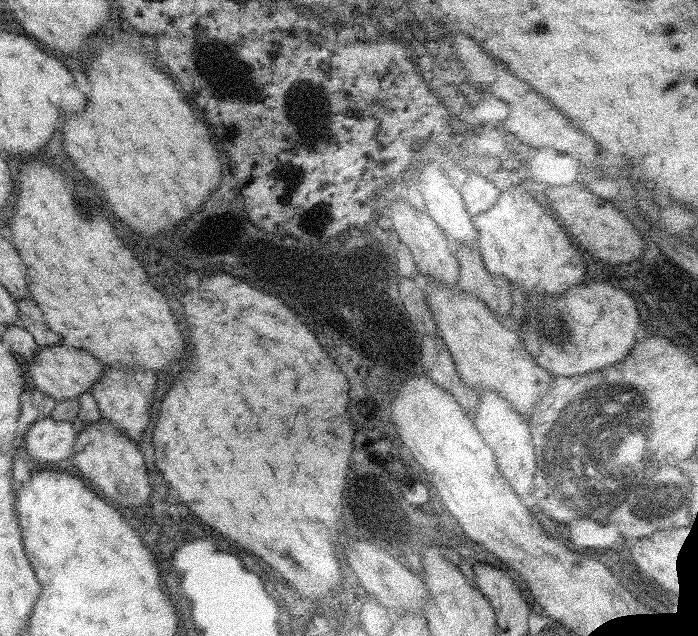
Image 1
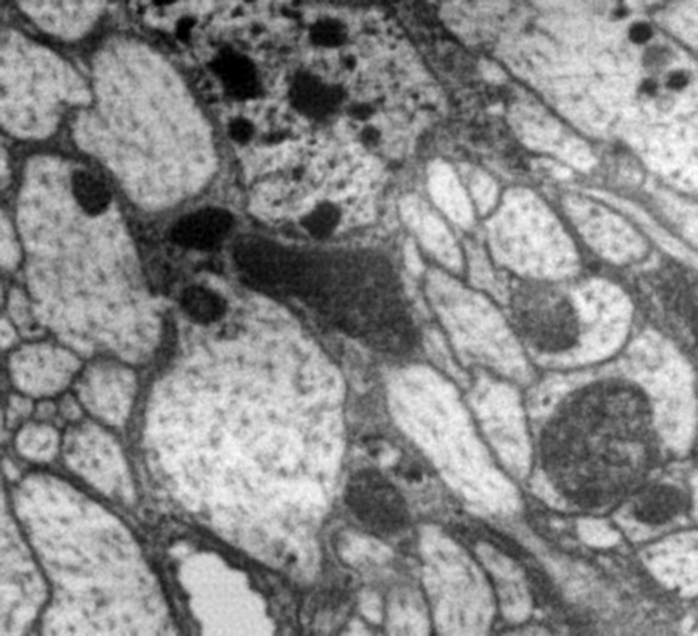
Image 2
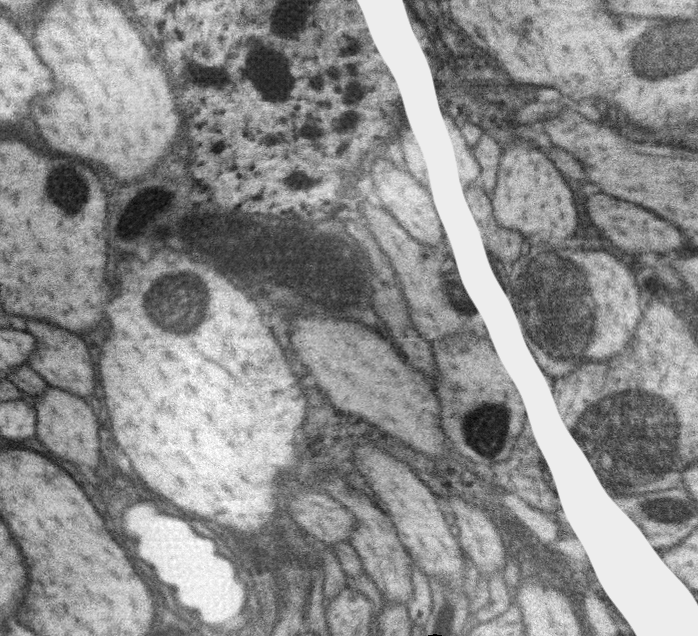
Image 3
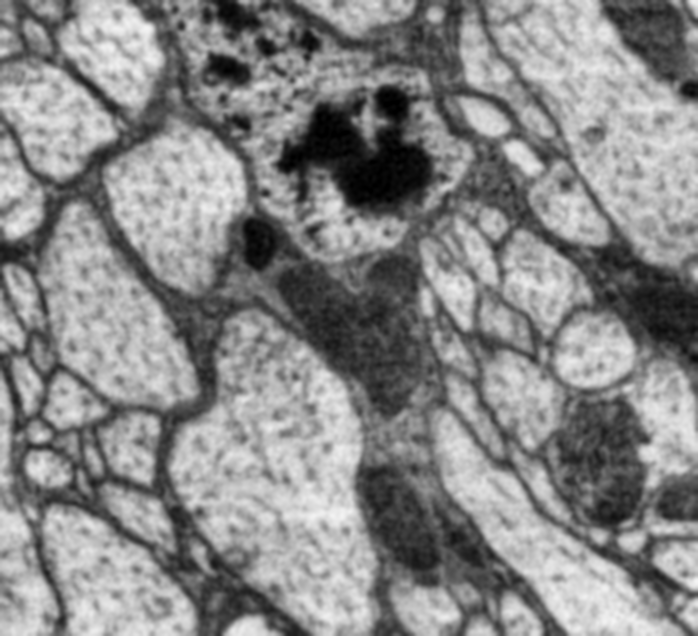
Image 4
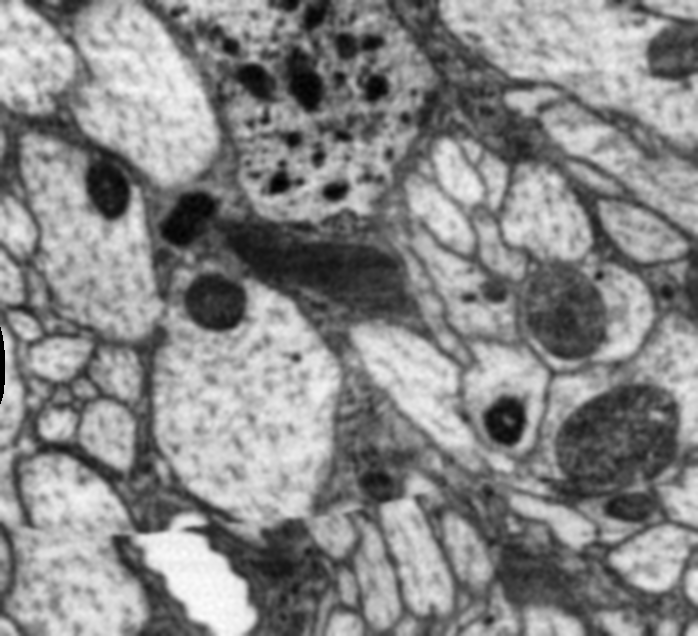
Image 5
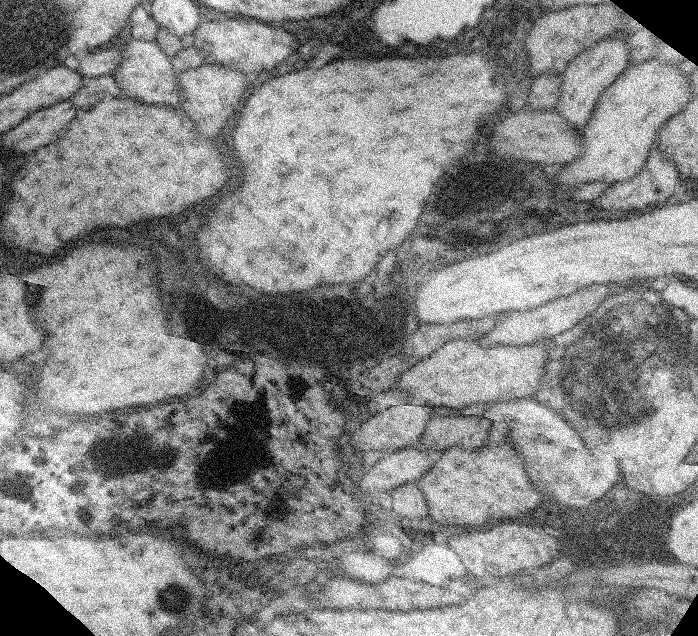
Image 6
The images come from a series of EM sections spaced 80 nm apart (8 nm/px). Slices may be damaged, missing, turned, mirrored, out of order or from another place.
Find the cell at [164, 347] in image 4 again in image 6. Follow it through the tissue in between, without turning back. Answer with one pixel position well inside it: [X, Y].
[119, 159]

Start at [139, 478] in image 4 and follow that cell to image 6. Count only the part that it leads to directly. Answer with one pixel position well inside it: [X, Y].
[207, 96]

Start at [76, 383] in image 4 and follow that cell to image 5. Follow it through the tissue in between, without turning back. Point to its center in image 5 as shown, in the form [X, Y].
[61, 358]

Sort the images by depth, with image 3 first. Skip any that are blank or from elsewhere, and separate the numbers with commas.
3, 5, 2, 1, 6, 4

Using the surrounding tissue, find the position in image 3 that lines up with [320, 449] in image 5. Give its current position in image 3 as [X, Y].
[293, 466]

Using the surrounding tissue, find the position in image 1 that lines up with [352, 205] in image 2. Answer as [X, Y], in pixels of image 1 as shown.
[342, 201]

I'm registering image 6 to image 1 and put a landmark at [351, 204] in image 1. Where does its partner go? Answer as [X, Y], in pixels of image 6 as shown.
[314, 421]

